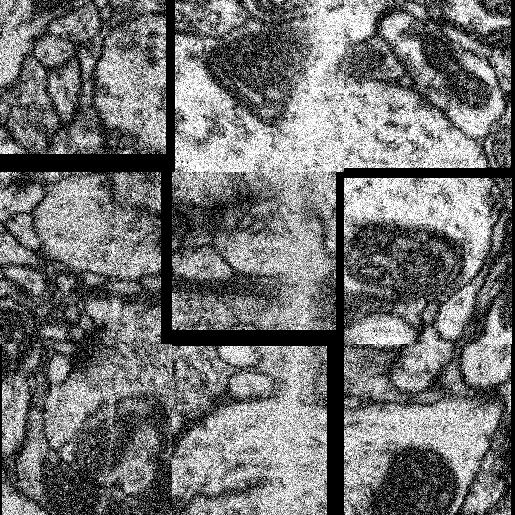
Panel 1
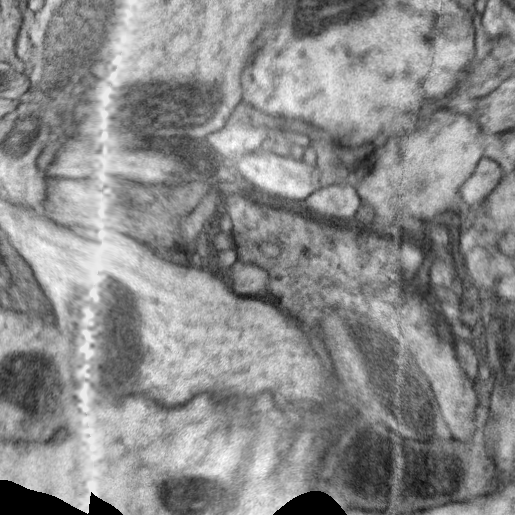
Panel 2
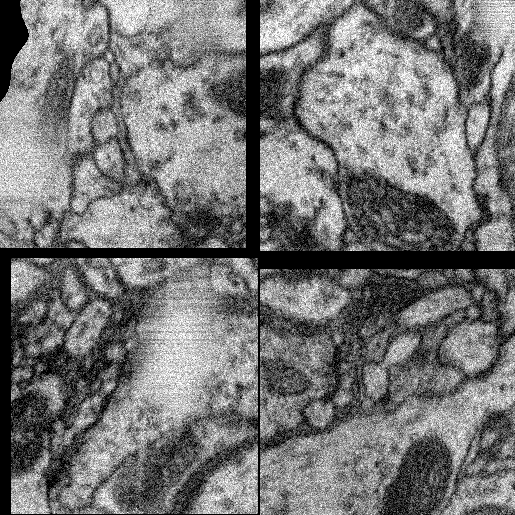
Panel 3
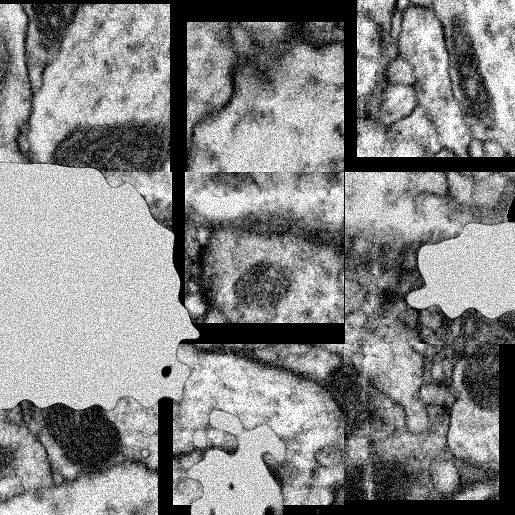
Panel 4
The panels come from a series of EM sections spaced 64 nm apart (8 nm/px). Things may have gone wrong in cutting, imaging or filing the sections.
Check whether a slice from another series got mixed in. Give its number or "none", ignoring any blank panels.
none

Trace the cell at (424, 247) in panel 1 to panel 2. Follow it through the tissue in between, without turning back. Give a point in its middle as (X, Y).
(173, 70)

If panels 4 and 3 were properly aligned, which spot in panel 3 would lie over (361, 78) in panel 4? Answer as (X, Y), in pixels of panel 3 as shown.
(147, 137)

